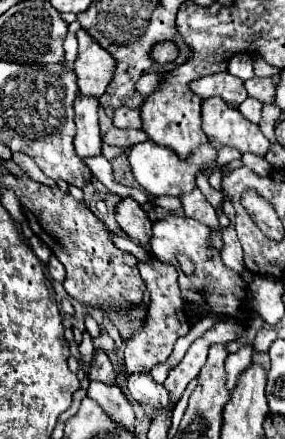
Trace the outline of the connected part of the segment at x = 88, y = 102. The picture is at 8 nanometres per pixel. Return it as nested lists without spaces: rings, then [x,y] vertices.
[[[78,96],[76,100],[76,136],[74,148],[76,154],[86,160],[102,154],[102,138],[98,130],[98,100],[90,96]]]

